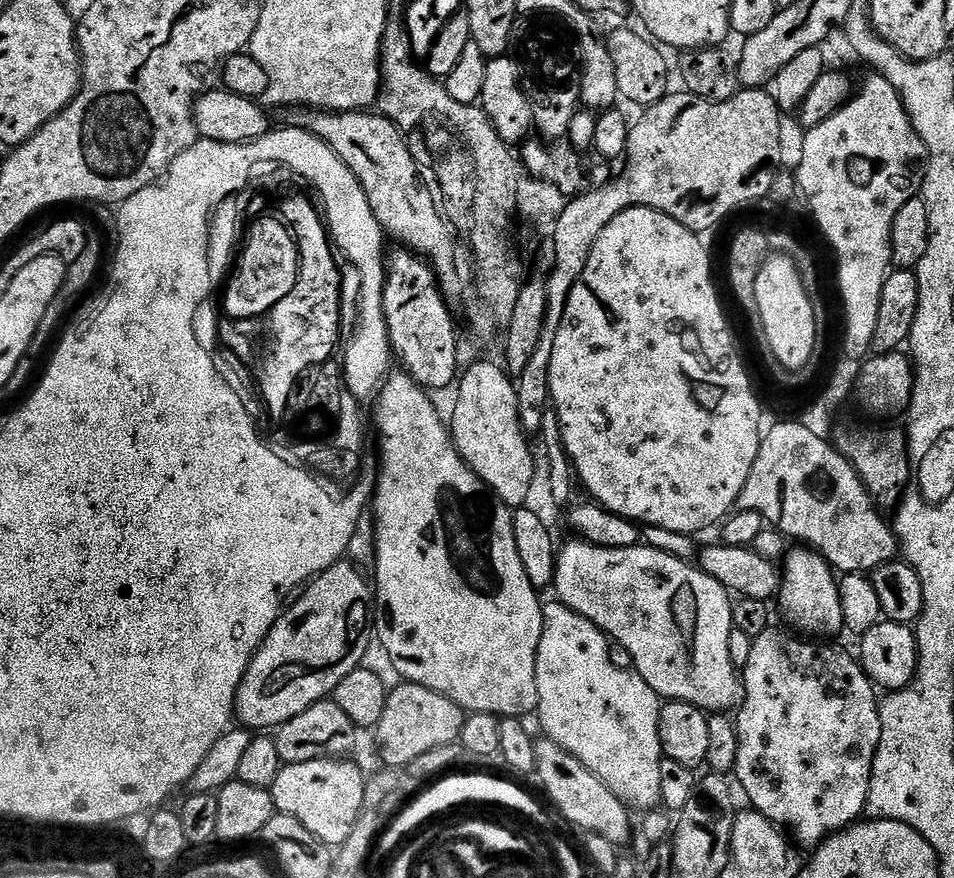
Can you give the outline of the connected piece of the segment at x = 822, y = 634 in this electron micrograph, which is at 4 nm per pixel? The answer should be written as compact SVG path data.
M808 546L796 547L782 560L782 579L778 593L780 612L793 624L791 627L805 637L836 638L832 636L845 631L837 573L817 551Z

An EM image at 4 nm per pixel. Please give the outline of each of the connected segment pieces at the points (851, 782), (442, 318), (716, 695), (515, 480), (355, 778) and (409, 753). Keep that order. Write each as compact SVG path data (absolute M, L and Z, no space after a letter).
M776 626L769 627L761 636L755 637L750 650L750 662L742 670L742 703L739 705L740 717L735 717L736 737L740 743L741 754L736 759L734 776L740 779L744 792L753 809L761 812L771 824L783 830L797 845L812 850L829 836L843 832L845 828L857 823L865 815L868 806L868 791L872 777L872 763L880 745L882 722L880 721L880 705L878 692L864 669L860 667L859 659L840 648L835 648L832 642L813 642L808 638L801 638L791 631L779 632Z
M411 250L399 251L393 256L391 253L386 260L384 313L388 341L392 344L395 359L404 363L401 364L403 371L421 388L451 389L458 380L458 335L456 336L456 328L452 325L449 301L432 271L432 265Z
M572 538L565 548L561 547L556 554L556 579L554 581L555 599L559 603L565 604L570 610L582 614L590 622L594 622L613 641L626 646L633 659L632 667L639 672L646 683L656 691L657 696L665 701L681 700L690 702L694 706L703 708L709 714L724 714L729 711L728 707L732 703L735 705L738 700L738 669L730 662L730 630L732 629L732 605L733 597L727 588L724 588L714 578L710 578L695 563L687 560L679 560L662 550L654 550L647 546L637 546L634 548L607 548L591 544L579 538Z
M484 359L467 365L459 377L452 420L450 416L450 435L470 470L478 474L480 481L502 503L515 510L524 507L533 481L534 448L528 445L529 437L518 418L518 394L513 377L499 363L491 364Z
M329 758L315 760L314 762L302 762L301 764L284 764L280 769L278 778L271 786L272 803L275 811L281 816L293 816L314 834L322 843L329 846L339 846L350 837L358 822L360 813L363 811L363 792L366 781L365 774L360 773L356 764L351 764L348 758Z
M407 682L399 684L396 689L389 691L382 718L374 729L376 744L380 747L380 764L389 769L404 770L410 762L414 762L414 758L422 758L426 750L456 744L465 715L465 709L459 704L426 686Z

